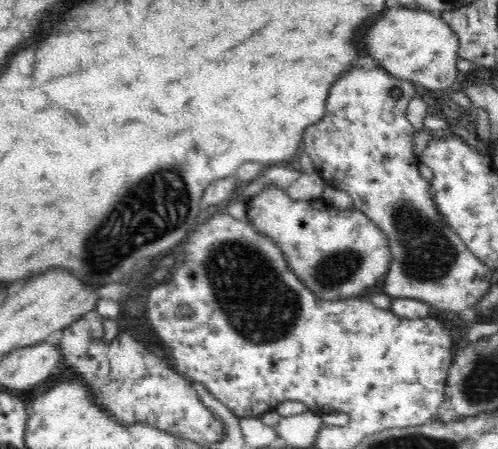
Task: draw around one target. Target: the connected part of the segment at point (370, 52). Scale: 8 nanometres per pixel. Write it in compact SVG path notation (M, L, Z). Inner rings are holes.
M390 8L364 32L362 42L364 42L360 44L362 54L378 61L382 69L388 71L392 77L422 85L429 90L445 90L454 84L457 77L459 78L460 71L456 69L460 47L458 36L450 29L450 25L441 20L440 15L427 10Z

